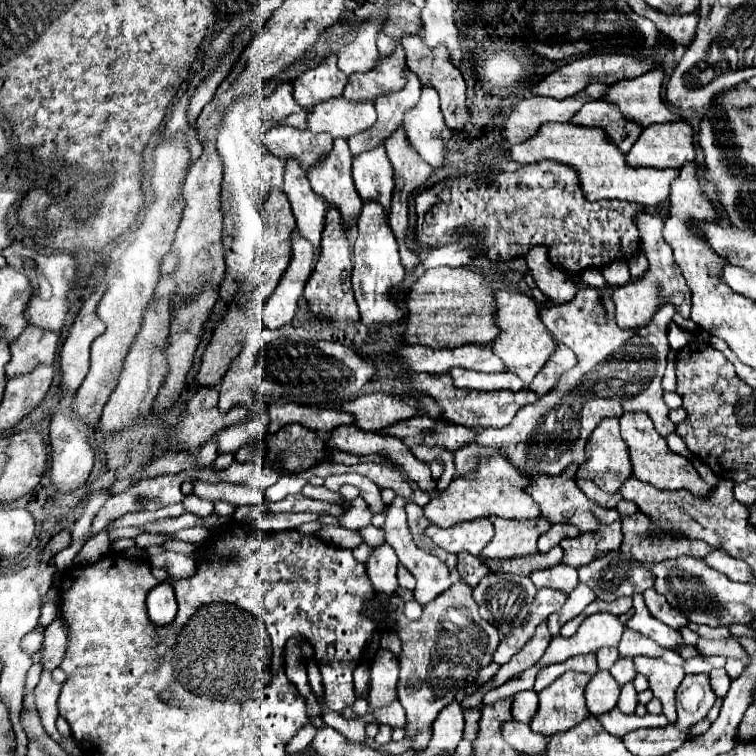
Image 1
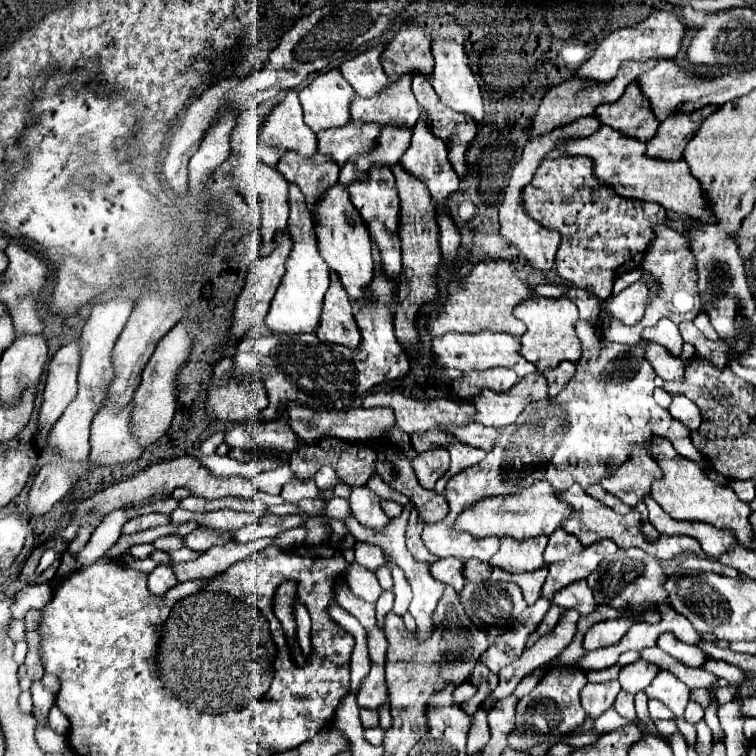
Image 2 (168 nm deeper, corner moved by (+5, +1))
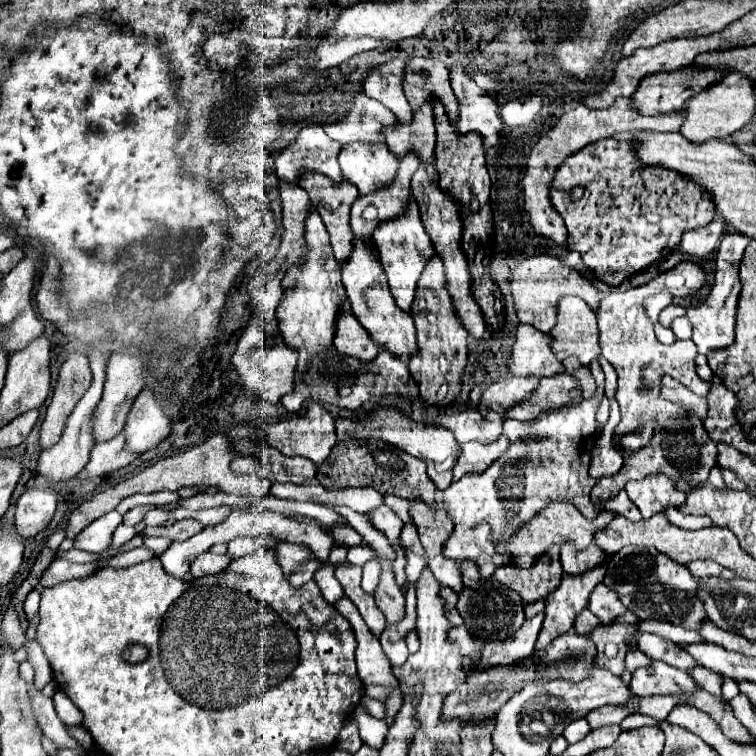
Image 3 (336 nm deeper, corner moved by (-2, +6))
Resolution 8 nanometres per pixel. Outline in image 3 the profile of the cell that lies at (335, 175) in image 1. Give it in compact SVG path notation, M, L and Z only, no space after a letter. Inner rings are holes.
M354 237L354 251L344 263L340 263L340 269L342 269L344 289L346 289L346 295L352 305L352 313L362 323L362 327L370 333L370 337L378 345L390 349L396 357L408 359L410 353L416 353L414 321L412 321L410 313L402 311L396 305L396 301L388 289L388 277L384 273L384 267L380 263L378 255L360 237Z

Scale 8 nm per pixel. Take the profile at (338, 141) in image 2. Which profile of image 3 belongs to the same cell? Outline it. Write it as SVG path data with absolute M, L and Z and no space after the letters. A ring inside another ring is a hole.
M348 143L338 153L342 175L352 181L358 191L370 193L392 181L398 171L398 159L386 143Z

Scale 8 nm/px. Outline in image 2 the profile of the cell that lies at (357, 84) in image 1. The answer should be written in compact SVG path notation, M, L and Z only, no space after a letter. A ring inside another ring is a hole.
M403 76L399 82L389 84L389 90L381 98L355 98L353 106L353 120L359 122L375 122L379 126L401 126L413 130L421 110L417 100L411 92L411 76Z

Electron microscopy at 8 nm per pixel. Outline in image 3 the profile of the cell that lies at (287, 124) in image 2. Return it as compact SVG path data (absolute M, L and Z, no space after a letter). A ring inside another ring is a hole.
M306 125L300 135L276 157L276 175L296 183L300 169L320 169L334 181L342 181L336 161L338 151L340 143L332 141L320 125Z

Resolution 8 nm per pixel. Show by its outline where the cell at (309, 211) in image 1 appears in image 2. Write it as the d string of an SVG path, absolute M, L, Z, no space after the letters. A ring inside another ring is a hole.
M289 186L289 206L291 206L291 224L293 228L293 246L285 264L285 276L275 292L271 310L265 316L265 324L273 334L309 334L315 332L321 322L323 296L329 288L329 266L317 254L317 238L313 234L313 222L305 204L305 196L297 186Z

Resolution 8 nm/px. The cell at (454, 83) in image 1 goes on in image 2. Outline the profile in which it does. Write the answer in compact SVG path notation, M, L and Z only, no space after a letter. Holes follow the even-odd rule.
M415 74L413 78L413 94L419 106L427 112L429 128L437 138L441 138L449 150L449 162L453 164L459 178L465 178L465 154L471 146L471 140L477 134L477 126L473 120L465 118L463 114L455 114L447 106L441 104L435 90L431 88L429 80Z

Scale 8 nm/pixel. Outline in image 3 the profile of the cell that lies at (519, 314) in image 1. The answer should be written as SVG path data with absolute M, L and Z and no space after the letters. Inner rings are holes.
M562 297L556 305L556 325L550 331L552 353L562 361L568 355L576 355L582 365L588 365L600 353L598 347L598 321L596 313L580 297Z

